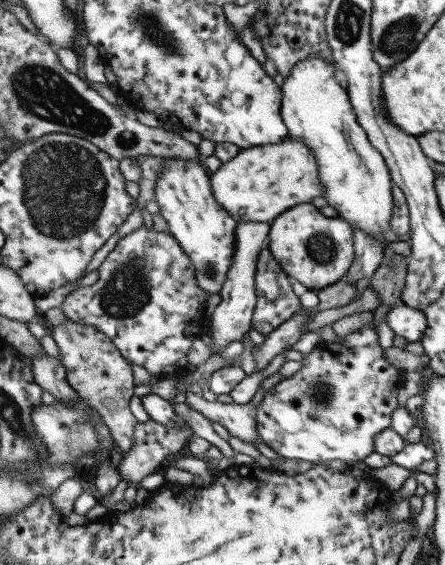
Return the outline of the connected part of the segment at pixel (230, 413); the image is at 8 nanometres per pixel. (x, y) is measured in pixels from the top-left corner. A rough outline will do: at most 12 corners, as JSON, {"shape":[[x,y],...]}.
{"shape":[[267,390],[251,403],[207,401],[185,393],[185,402],[233,437],[254,445],[257,413]]}

